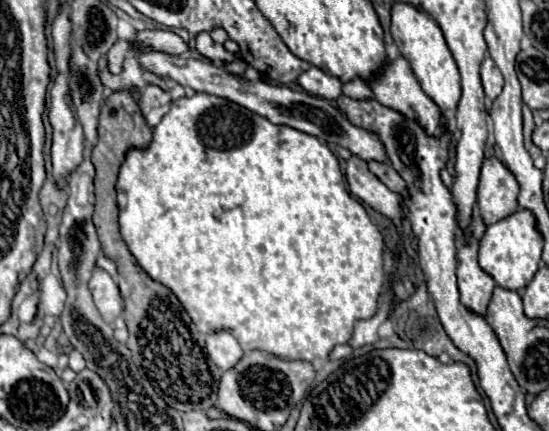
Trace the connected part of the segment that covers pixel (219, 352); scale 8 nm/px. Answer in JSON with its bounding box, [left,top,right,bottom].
[206,331,244,371]

